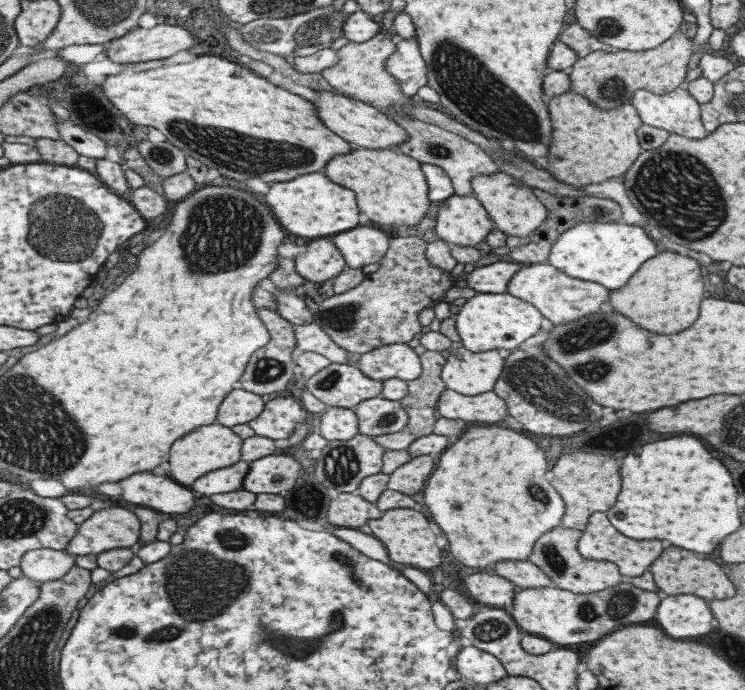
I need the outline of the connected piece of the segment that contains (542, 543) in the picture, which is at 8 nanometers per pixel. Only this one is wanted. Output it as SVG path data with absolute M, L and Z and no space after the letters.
M561 524L550 528L548 532L537 538L526 561L531 562L547 576L549 586L568 590L573 594L591 594L627 581L627 578L619 574L615 564L582 558L576 550L578 536L579 532L576 529L572 530Z

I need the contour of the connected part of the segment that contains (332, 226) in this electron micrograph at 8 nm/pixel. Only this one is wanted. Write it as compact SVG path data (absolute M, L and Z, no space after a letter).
M303 174L295 176L287 182L275 182L269 186L267 194L263 194L263 204L271 210L277 224L295 236L303 238L319 238L327 234L337 234L357 227L357 206L351 190L345 190L333 182L329 182L323 174Z

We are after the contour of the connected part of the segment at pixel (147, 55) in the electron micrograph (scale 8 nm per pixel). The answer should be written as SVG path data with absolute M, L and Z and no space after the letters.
M165 18L157 25L145 29L136 26L127 33L102 43L107 59L113 63L147 62L167 58L177 52L189 50L195 38L177 26L167 26Z

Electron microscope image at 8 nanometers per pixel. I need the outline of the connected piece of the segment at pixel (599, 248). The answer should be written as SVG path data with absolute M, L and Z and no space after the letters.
M583 221L578 222L575 226L567 227L567 230L561 231L561 234L557 235L550 246L545 262L568 277L580 281L596 282L610 292L625 285L629 276L639 268L639 265L656 254L655 244L645 236L645 232L639 226L629 226L621 221L605 223Z

